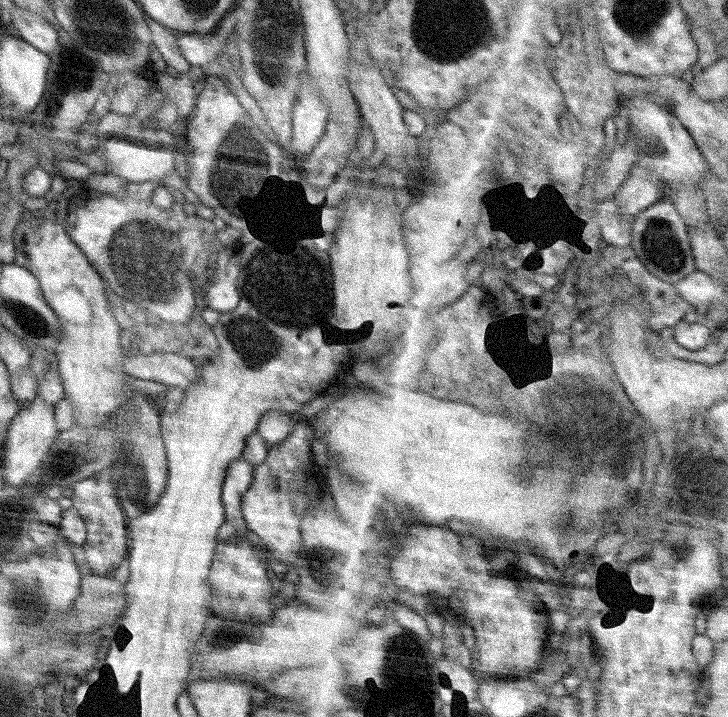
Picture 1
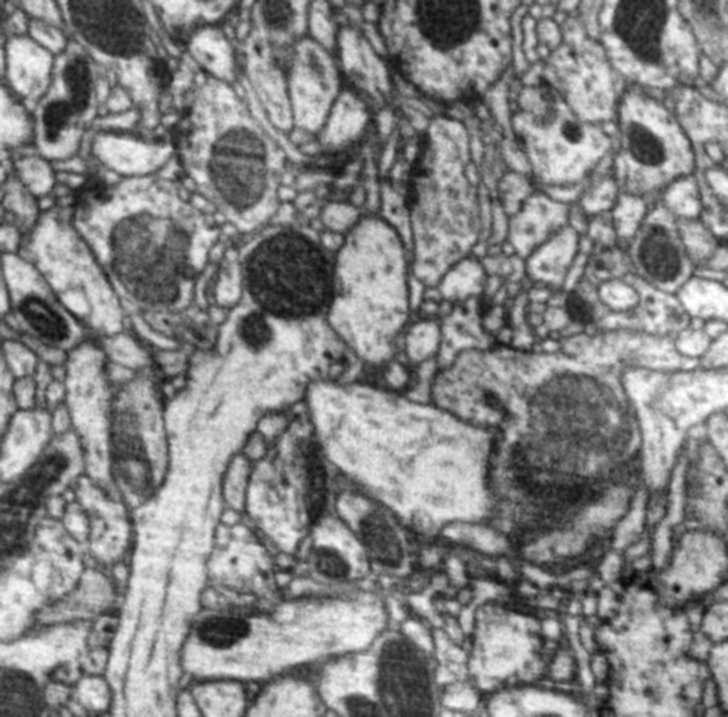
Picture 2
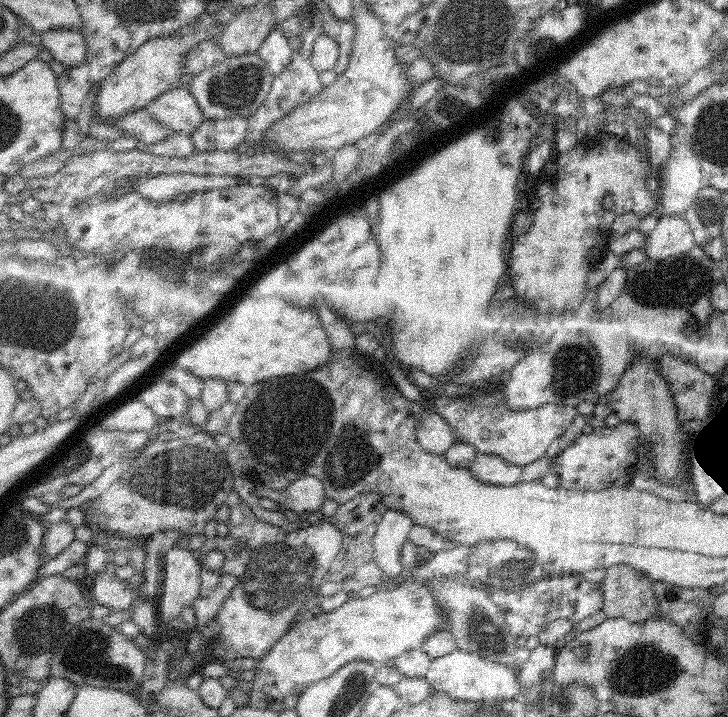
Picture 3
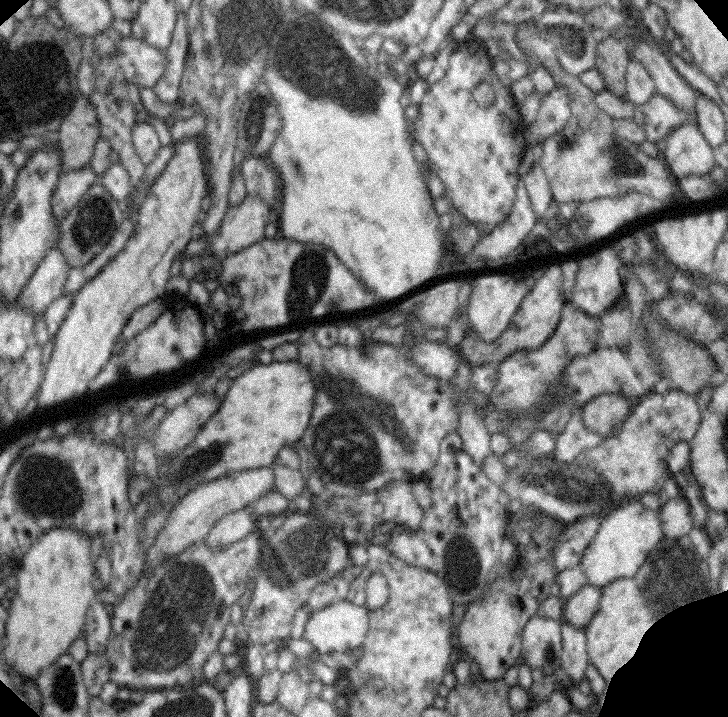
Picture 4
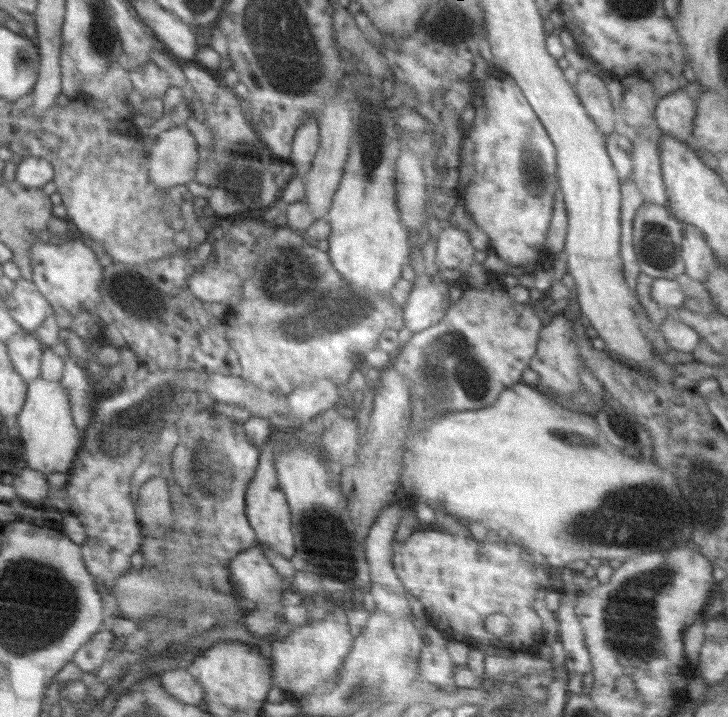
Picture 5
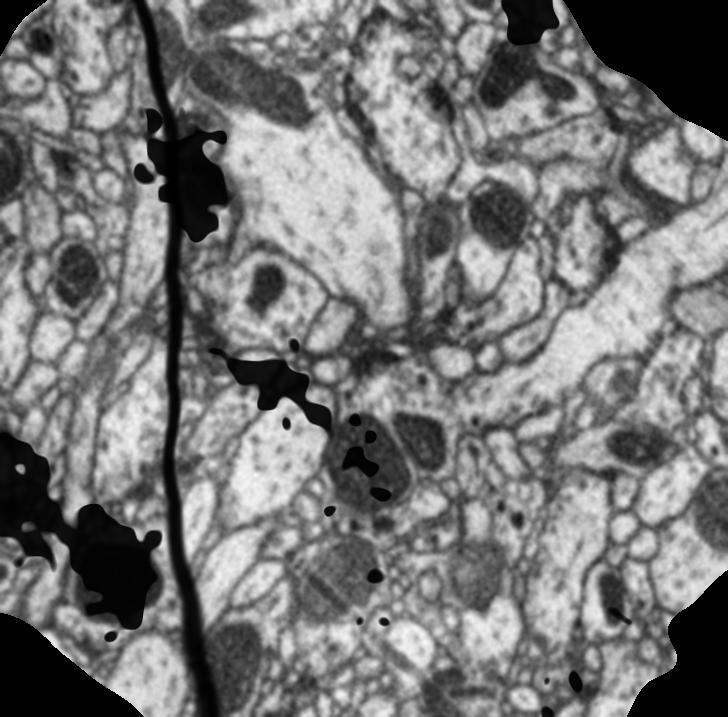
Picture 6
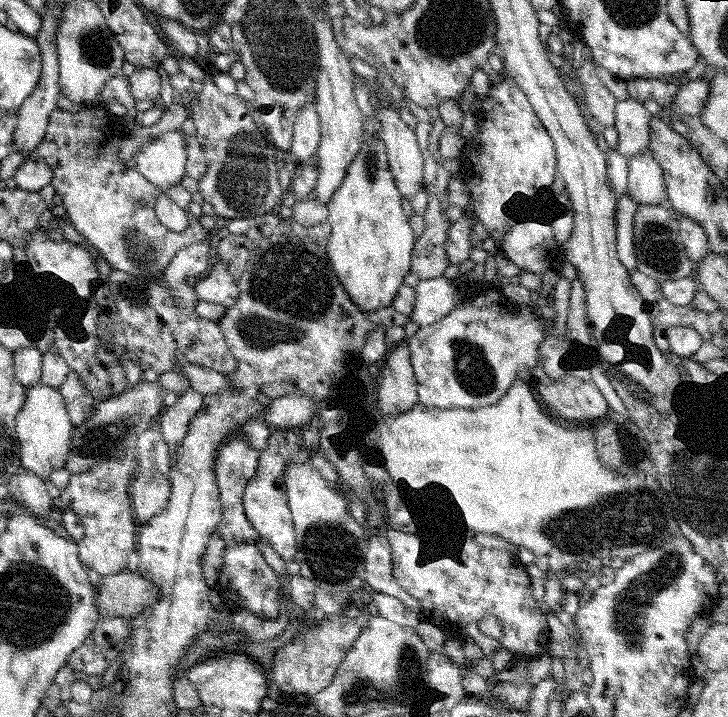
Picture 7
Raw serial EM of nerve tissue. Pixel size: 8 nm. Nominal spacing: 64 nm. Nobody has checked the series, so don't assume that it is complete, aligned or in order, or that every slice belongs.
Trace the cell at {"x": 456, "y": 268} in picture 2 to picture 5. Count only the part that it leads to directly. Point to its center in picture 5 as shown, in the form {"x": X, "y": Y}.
{"x": 426, "y": 306}

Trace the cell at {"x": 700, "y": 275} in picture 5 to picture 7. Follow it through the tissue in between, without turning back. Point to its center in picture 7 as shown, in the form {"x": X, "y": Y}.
{"x": 695, "y": 239}

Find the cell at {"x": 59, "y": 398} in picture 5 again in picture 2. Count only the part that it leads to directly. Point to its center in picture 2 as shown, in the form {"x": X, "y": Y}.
{"x": 30, "y": 431}

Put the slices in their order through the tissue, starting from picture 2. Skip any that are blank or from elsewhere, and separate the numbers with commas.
2, 1, 3, 6, 7, 4, 5

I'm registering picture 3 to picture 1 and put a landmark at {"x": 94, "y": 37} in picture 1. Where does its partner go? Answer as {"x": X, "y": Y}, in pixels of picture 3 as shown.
{"x": 56, "y": 638}

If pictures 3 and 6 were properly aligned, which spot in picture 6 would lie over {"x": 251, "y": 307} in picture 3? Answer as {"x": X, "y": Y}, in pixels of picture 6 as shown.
{"x": 265, "y": 420}

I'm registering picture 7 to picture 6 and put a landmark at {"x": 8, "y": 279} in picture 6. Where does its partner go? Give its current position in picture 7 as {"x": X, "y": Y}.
{"x": 710, "y": 209}

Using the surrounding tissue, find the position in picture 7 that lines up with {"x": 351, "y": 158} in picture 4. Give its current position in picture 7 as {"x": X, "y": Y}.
{"x": 534, "y": 483}

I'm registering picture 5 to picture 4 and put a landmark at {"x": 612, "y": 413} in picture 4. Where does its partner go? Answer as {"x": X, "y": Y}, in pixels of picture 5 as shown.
{"x": 148, "y": 506}

